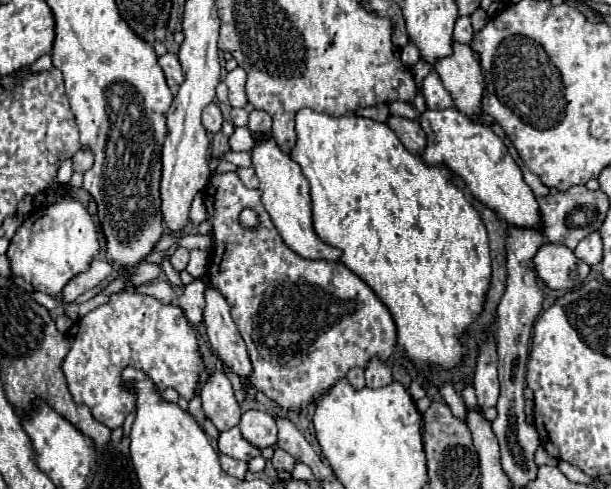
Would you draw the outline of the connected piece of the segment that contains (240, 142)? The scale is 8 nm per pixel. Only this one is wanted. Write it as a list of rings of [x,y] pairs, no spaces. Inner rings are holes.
[[[236,128],[234,134],[230,136],[228,144],[234,152],[250,152],[254,146],[254,140],[252,140],[252,134],[248,128]]]

